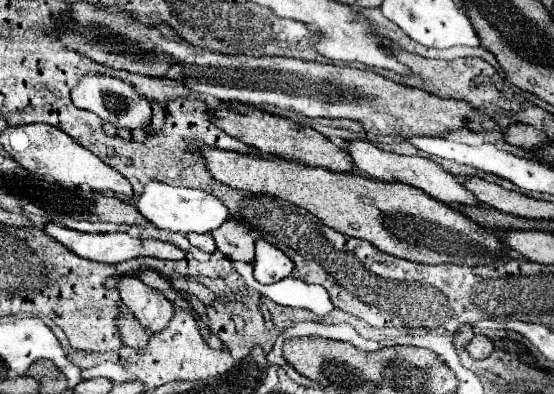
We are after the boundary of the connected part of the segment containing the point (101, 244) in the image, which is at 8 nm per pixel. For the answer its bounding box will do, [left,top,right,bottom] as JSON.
[46,223,184,263]

